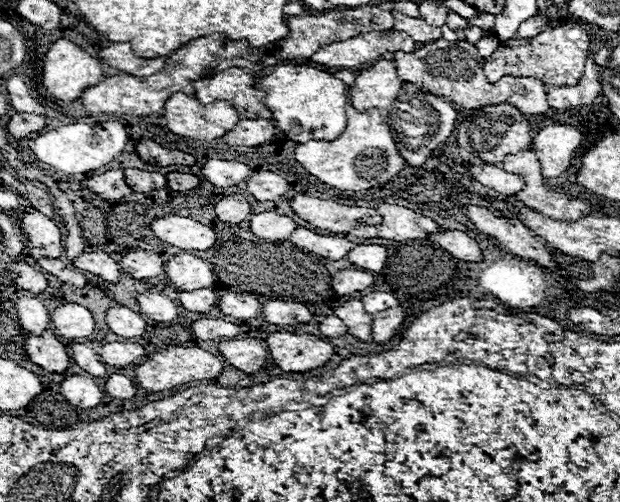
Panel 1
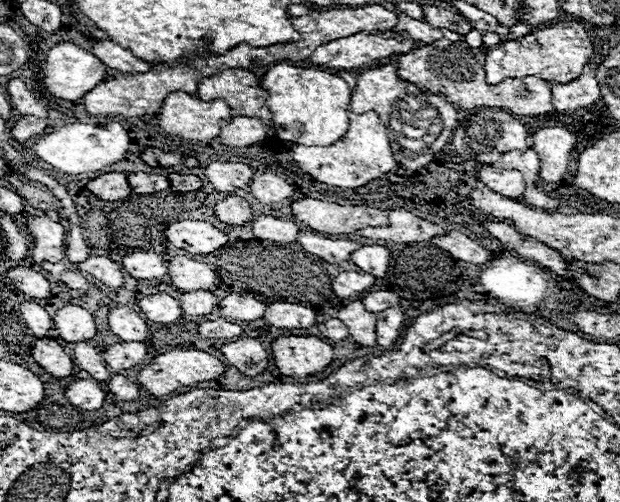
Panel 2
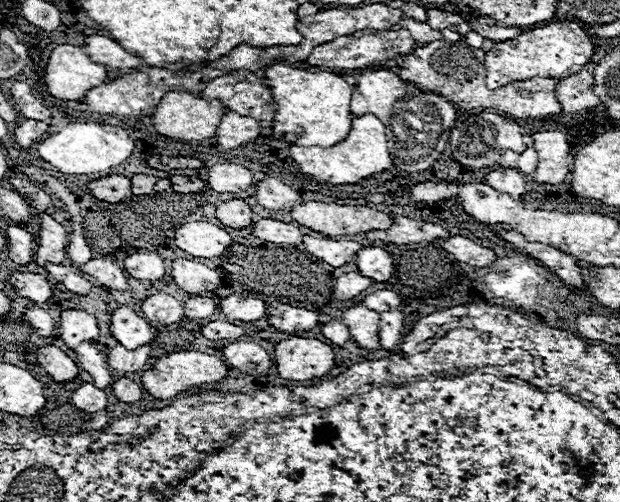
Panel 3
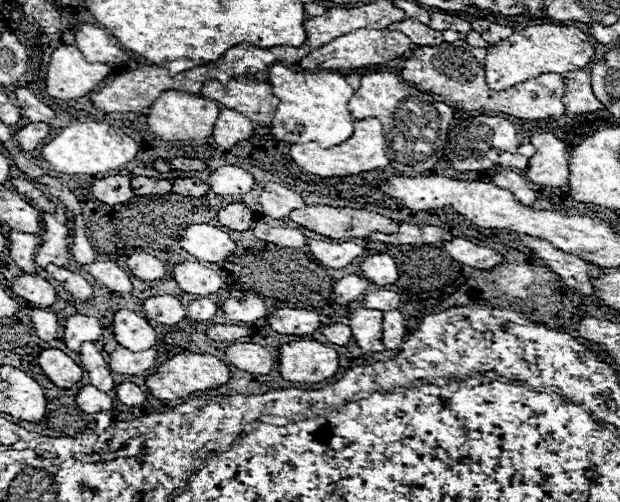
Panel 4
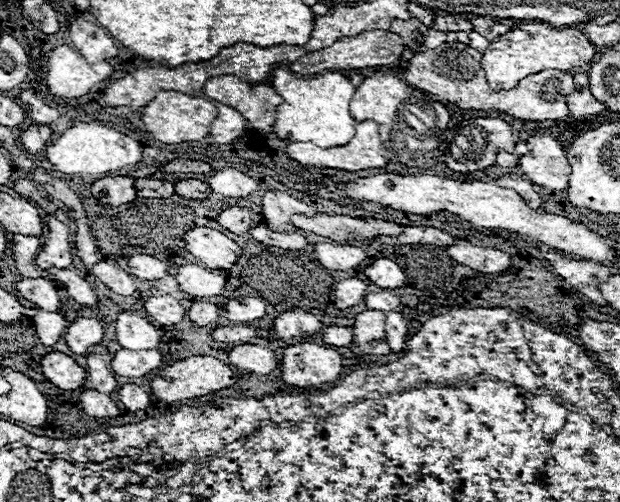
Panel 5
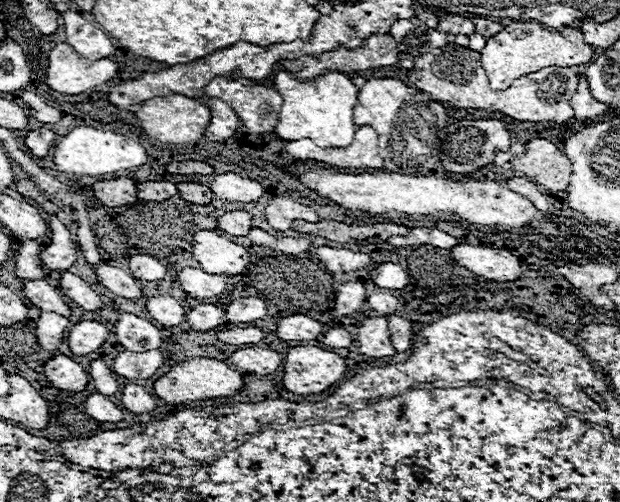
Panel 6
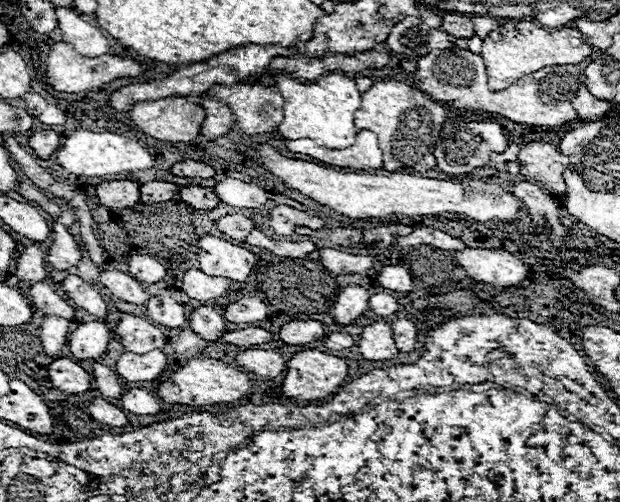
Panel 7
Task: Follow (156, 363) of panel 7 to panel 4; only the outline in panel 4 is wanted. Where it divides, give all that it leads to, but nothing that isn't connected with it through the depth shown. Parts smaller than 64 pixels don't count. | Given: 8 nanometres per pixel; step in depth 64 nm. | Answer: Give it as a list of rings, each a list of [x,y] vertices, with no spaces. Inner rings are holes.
[[[118,346],[110,354],[110,360],[108,360],[110,370],[114,370],[118,374],[130,374],[130,376],[142,374],[142,372],[154,368],[154,362],[156,362],[156,350],[154,348],[142,350],[142,352],[130,352],[122,346]]]

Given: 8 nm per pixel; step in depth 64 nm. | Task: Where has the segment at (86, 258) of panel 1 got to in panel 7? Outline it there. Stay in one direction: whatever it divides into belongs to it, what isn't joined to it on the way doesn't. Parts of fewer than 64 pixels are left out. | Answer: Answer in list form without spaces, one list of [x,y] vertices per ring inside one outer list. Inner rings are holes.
[[[102,270],[100,272],[100,282],[116,298],[120,298],[124,302],[130,302],[130,304],[136,304],[136,306],[146,304],[148,298],[150,298],[136,278],[132,278],[130,274],[124,274],[120,270]]]

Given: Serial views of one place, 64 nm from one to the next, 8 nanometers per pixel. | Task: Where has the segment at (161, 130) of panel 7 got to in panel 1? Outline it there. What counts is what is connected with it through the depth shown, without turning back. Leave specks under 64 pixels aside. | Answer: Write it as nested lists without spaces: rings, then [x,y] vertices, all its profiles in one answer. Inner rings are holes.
[[[174,94],[166,100],[164,118],[170,132],[196,140],[222,138],[240,120],[238,112],[226,100],[200,104],[186,94]]]

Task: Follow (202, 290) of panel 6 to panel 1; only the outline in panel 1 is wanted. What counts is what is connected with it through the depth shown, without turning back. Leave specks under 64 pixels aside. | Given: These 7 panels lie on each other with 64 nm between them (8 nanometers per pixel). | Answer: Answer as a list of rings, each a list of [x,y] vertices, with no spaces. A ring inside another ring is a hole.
[[[178,252],[178,254],[170,256],[164,270],[166,270],[166,276],[170,278],[170,282],[178,290],[210,288],[216,278],[204,260],[190,252]]]

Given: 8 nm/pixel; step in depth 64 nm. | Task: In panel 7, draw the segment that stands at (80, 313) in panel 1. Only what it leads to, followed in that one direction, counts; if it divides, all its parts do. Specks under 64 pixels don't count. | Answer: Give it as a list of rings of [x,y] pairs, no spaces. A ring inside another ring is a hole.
[[[82,322],[70,334],[70,350],[76,358],[98,358],[106,352],[110,340],[110,332],[102,322]]]

